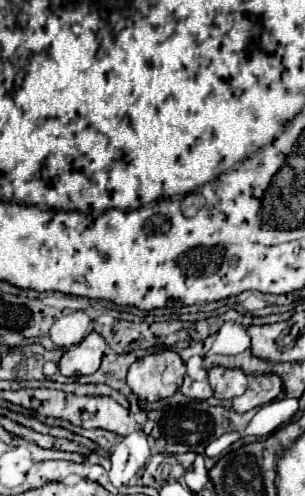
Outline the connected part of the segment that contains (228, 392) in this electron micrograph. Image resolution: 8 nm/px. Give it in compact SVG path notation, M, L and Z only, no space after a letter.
M212 367L208 371L208 379L218 399L234 399L242 395L248 387L248 375L240 369L226 369L226 367Z

